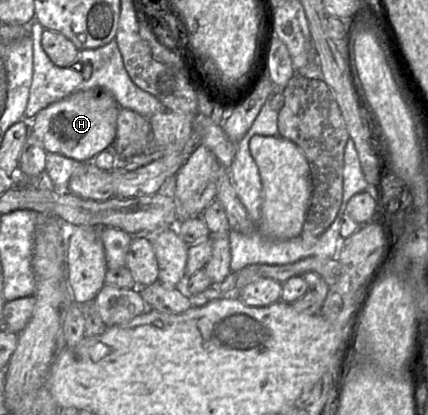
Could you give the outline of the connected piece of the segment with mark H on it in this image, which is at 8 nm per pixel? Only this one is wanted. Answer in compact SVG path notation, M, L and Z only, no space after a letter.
M77 91L38 112L30 122L30 132L47 153L91 163L97 154L110 149L120 109L117 101L105 91Z

